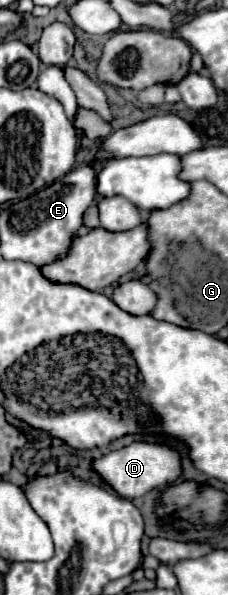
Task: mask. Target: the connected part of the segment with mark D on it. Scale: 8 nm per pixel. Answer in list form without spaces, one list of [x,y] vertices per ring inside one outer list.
[[[132,442],[116,452],[110,452],[92,462],[94,470],[122,496],[122,498],[138,498],[152,490],[174,484],[182,476],[182,458],[180,452],[168,444],[152,444],[152,442]]]

